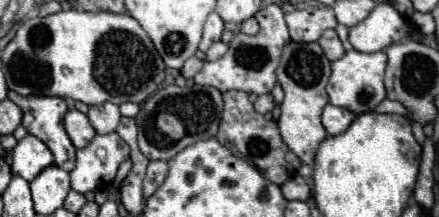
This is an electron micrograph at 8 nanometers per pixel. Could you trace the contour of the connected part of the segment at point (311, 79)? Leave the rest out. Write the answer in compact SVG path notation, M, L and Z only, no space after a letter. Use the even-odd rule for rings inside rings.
M287 43L283 47L283 55L279 67L275 71L277 83L285 91L285 99L281 103L281 117L279 117L279 131L287 147L309 167L313 167L313 157L319 143L327 137L321 125L321 111L329 103L325 85L331 75L331 63L321 51L319 43Z

